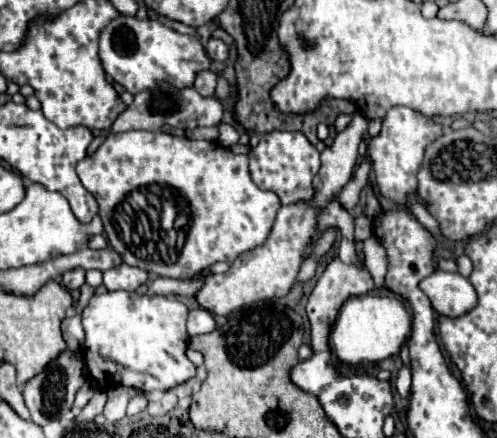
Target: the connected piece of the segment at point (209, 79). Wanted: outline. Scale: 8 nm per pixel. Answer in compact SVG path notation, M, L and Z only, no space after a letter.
M212 71L198 73L194 81L194 89L204 97L214 97L216 95L216 75Z

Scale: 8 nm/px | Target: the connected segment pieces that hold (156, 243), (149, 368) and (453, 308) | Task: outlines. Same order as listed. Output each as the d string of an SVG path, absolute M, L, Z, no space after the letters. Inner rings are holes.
M124 131L124 133L108 133L106 141L86 159L82 159L76 167L82 185L96 197L100 205L100 219L104 223L104 233L110 247L122 257L124 263L140 267L148 273L160 277L174 277L174 279L192 279L206 267L226 261L232 263L240 253L246 253L254 247L266 243L268 235L272 233L276 213L282 207L280 199L272 191L262 191L250 177L248 171L248 155L234 155L230 149L210 143L210 141L196 141L188 137L172 137L156 131ZM160 185L166 187L166 195L162 197L160 209L160 229L158 235L152 237L132 237L128 243L118 231L112 215L116 205L120 205L128 193L140 187Z
M106 291L104 295L94 295L82 311L82 327L86 331L84 361L88 375L98 381L98 387L126 385L142 391L170 389L188 381L196 375L196 365L186 357L186 317L188 307L178 299L168 299L164 295L140 295L136 291Z
M436 269L432 275L420 281L420 289L432 301L434 311L450 319L462 317L478 305L476 289L460 273L448 273Z

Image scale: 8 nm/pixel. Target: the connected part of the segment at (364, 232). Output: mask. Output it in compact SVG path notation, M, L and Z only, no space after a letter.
M366 215L356 217L356 233L354 233L354 239L356 241L366 241L372 235L374 235L372 233L372 221Z

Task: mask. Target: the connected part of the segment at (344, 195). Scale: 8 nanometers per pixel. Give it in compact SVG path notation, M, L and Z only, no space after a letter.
M364 157L362 159L362 163L358 165L358 169L356 169L356 175L354 175L354 179L350 179L348 183L346 183L346 187L340 191L340 203L350 211L356 203L358 203L358 199L360 199L360 191L364 189L364 185L366 185L366 181L368 181L368 173L370 173L370 161L368 161L368 157Z

